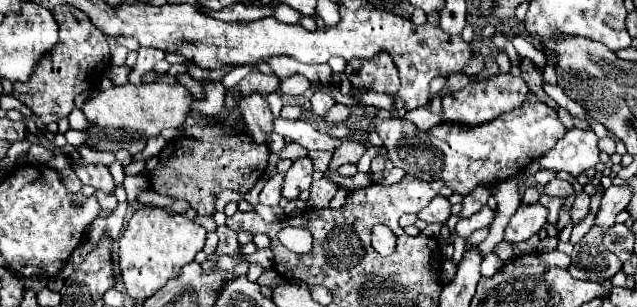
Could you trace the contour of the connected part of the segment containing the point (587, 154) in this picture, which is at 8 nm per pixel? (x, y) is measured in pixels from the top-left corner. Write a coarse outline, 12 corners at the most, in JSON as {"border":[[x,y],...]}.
{"border":[[572,128],[540,168],[578,176],[600,162],[598,136]]}

